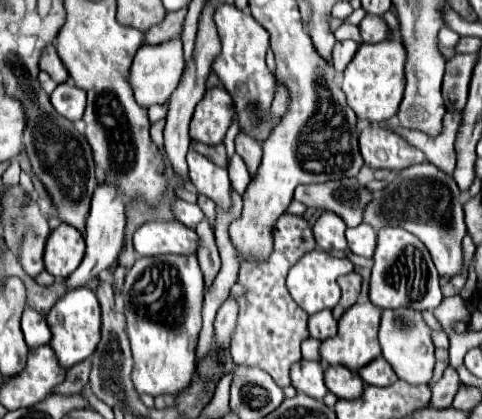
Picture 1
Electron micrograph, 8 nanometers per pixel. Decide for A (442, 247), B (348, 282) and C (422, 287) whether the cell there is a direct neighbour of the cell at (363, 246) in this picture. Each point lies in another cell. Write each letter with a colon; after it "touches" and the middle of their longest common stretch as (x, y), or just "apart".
A: touches (370, 225)
B: apart
C: touches (375, 245)

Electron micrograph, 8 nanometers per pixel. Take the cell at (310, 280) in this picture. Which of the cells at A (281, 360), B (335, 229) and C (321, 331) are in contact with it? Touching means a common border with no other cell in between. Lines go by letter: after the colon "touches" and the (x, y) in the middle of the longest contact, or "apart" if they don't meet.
A: touches (288, 288)
B: touches (323, 250)
C: touches (319, 311)

